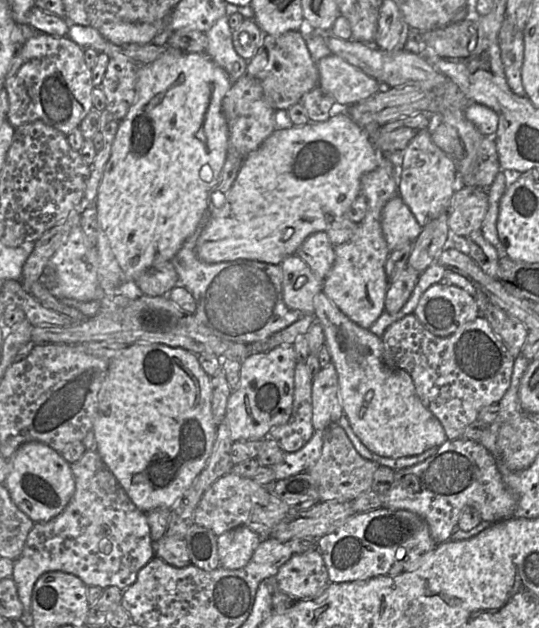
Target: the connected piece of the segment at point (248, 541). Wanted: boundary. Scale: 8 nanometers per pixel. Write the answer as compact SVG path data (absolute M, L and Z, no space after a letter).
M246 525L229 530L217 540L220 566L229 570L244 567L261 541L261 536Z

